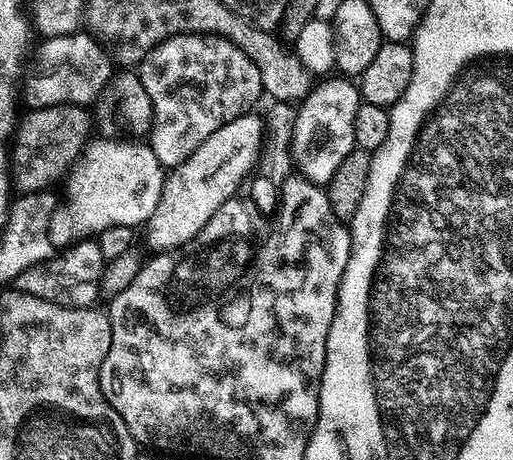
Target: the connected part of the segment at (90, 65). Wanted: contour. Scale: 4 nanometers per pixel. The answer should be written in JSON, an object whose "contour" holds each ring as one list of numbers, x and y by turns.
{"contour":[[86,32,47,38,41,44,43,46,29,59,28,69,20,82,21,97,22,94,26,97,25,105,39,110,49,106,89,107,96,102,112,77,112,60,105,47]]}

